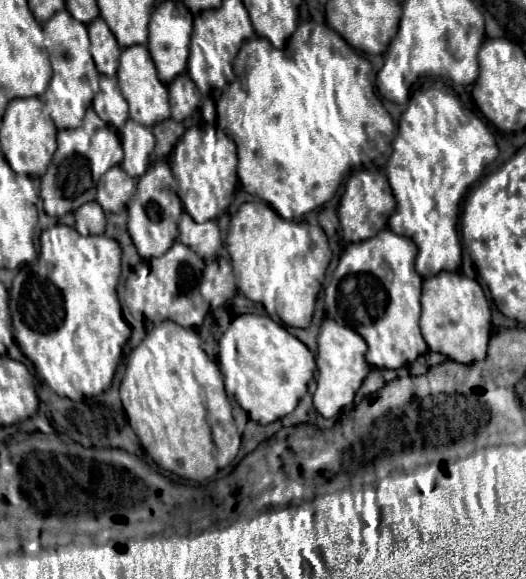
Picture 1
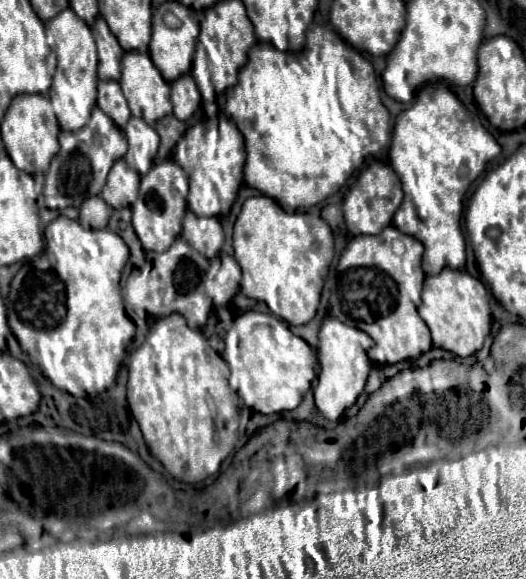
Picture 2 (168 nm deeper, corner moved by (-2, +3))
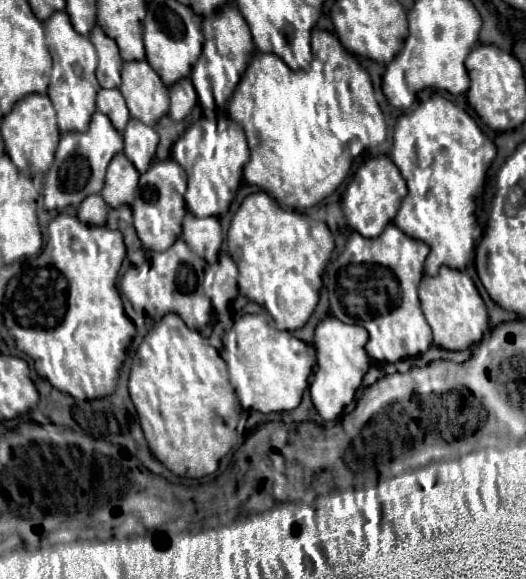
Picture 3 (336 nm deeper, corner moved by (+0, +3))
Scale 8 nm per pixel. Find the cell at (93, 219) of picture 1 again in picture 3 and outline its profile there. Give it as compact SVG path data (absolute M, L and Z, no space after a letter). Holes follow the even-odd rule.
M91 195L87 197L81 207L79 207L79 221L83 221L85 225L105 225L107 221L107 203L101 199L101 195Z

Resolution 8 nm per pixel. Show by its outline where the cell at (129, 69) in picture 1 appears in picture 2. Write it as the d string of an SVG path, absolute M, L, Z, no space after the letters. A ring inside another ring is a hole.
M125 53L119 83L133 117L141 117L151 125L171 113L169 85L147 53Z

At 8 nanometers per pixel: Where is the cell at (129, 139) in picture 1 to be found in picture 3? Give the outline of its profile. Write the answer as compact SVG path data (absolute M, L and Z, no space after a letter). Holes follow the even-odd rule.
M131 119L123 133L125 139L125 155L137 167L139 173L145 173L149 163L155 157L155 149L159 143L159 135L153 127L141 123L139 119Z

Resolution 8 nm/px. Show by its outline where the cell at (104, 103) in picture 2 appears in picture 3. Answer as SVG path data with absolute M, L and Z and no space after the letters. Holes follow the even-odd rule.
M101 89L97 93L97 109L111 119L111 123L115 125L115 129L119 129L119 133L123 133L129 121L129 109L119 89Z

